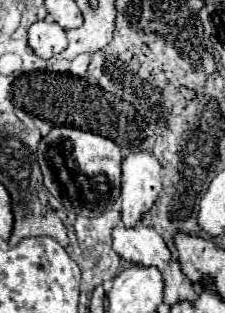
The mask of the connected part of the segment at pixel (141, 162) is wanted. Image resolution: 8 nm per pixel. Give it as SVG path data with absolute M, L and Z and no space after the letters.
M132 153L122 161L122 223L136 227L162 189L160 163L152 153Z

